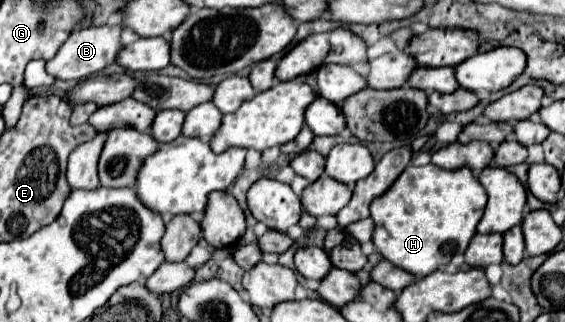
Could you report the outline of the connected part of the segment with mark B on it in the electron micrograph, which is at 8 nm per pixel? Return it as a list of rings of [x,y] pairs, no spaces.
[[[100,25],[100,27],[86,27],[74,31],[66,43],[58,49],[54,61],[54,77],[56,79],[86,79],[92,73],[102,71],[104,67],[112,65],[122,51],[122,27],[120,25]]]

